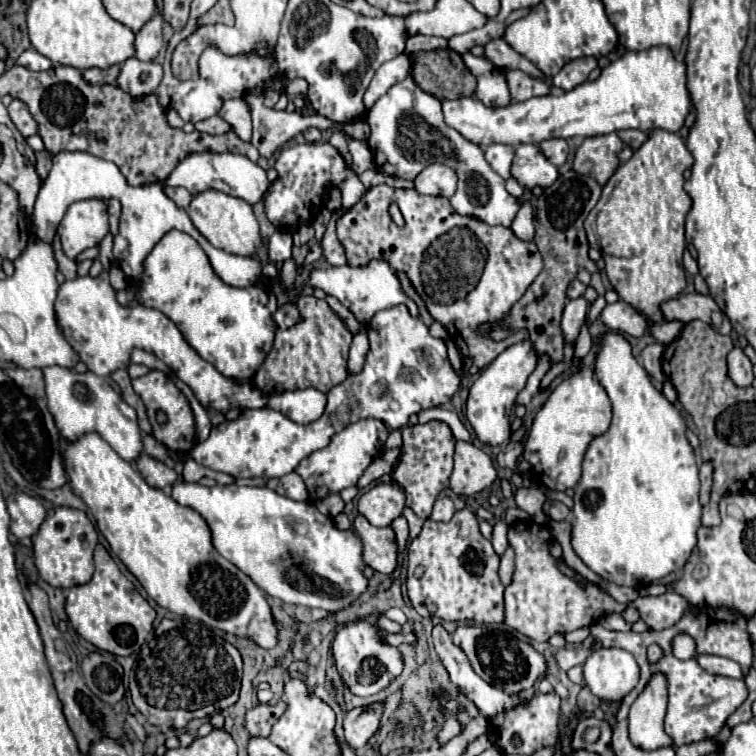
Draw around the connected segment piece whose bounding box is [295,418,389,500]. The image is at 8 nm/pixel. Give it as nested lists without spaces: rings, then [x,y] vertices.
[[[373,418],[357,420],[349,426],[345,426],[341,432],[337,432],[337,436],[333,436],[329,446],[321,448],[321,450],[313,452],[311,456],[307,456],[305,460],[301,460],[301,464],[295,468],[295,472],[305,480],[309,496],[313,500],[321,500],[329,494],[337,494],[343,488],[357,484],[357,480],[361,478],[365,468],[383,450],[383,442],[387,440],[387,436],[389,436],[389,428],[381,420],[373,420]]]

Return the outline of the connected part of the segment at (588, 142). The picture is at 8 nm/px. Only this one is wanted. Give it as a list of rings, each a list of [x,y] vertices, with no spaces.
[[[615,132],[585,138],[577,148],[577,160],[573,160],[573,170],[591,176],[601,186],[605,186],[619,166],[619,152],[623,150],[623,146],[625,144]]]

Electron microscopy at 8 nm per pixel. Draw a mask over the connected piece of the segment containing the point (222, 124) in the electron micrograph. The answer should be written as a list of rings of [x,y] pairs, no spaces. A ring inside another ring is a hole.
[[[211,116],[207,120],[201,120],[195,124],[195,130],[207,132],[207,134],[225,134],[231,130],[231,126],[221,116]]]

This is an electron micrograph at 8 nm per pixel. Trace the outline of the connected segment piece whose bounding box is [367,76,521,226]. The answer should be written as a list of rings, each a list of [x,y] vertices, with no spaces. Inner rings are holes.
[[[411,76],[389,88],[387,94],[373,104],[367,112],[367,122],[371,126],[369,148],[375,166],[385,176],[415,180],[415,176],[429,164],[445,164],[457,172],[457,190],[450,198],[457,214],[479,218],[491,226],[509,226],[513,222],[521,202],[505,190],[505,180],[487,164],[483,150],[445,124],[441,102],[435,96],[421,92]]]

